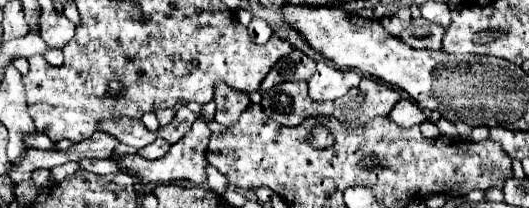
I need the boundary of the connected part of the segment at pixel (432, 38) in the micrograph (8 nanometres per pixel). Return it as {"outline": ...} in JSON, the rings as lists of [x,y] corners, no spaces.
{"outline":[[[416,17],[404,29],[400,39],[404,39],[406,45],[410,45],[414,49],[434,49],[434,51],[440,51],[444,33],[446,33],[446,29],[442,29],[440,25],[430,23],[424,17]]]}

